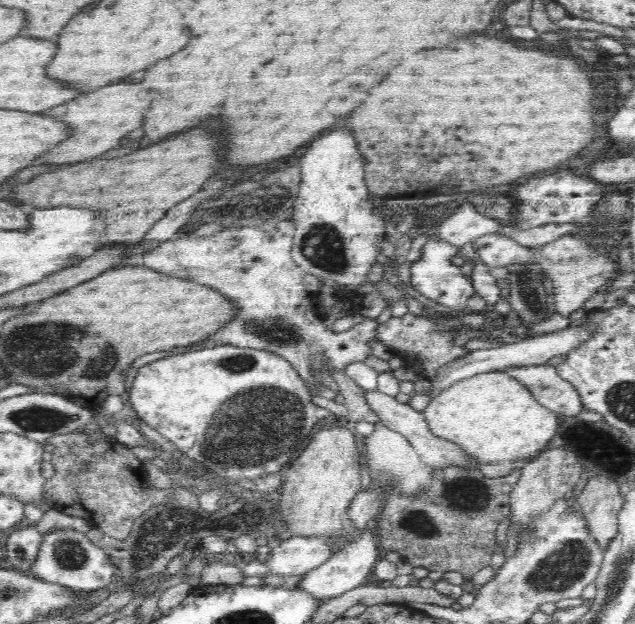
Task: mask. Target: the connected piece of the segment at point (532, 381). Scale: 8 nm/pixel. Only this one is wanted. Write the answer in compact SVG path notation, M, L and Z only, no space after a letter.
M548 363L503 370L523 383L540 405L565 416L579 414L583 403L575 387L561 378L557 369Z

